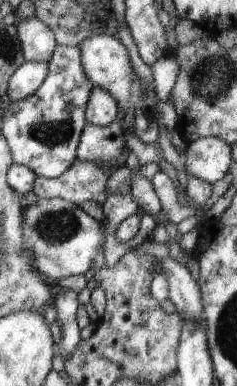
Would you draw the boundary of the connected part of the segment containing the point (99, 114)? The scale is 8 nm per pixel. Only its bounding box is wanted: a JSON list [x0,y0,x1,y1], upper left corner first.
[85,85,118,126]

